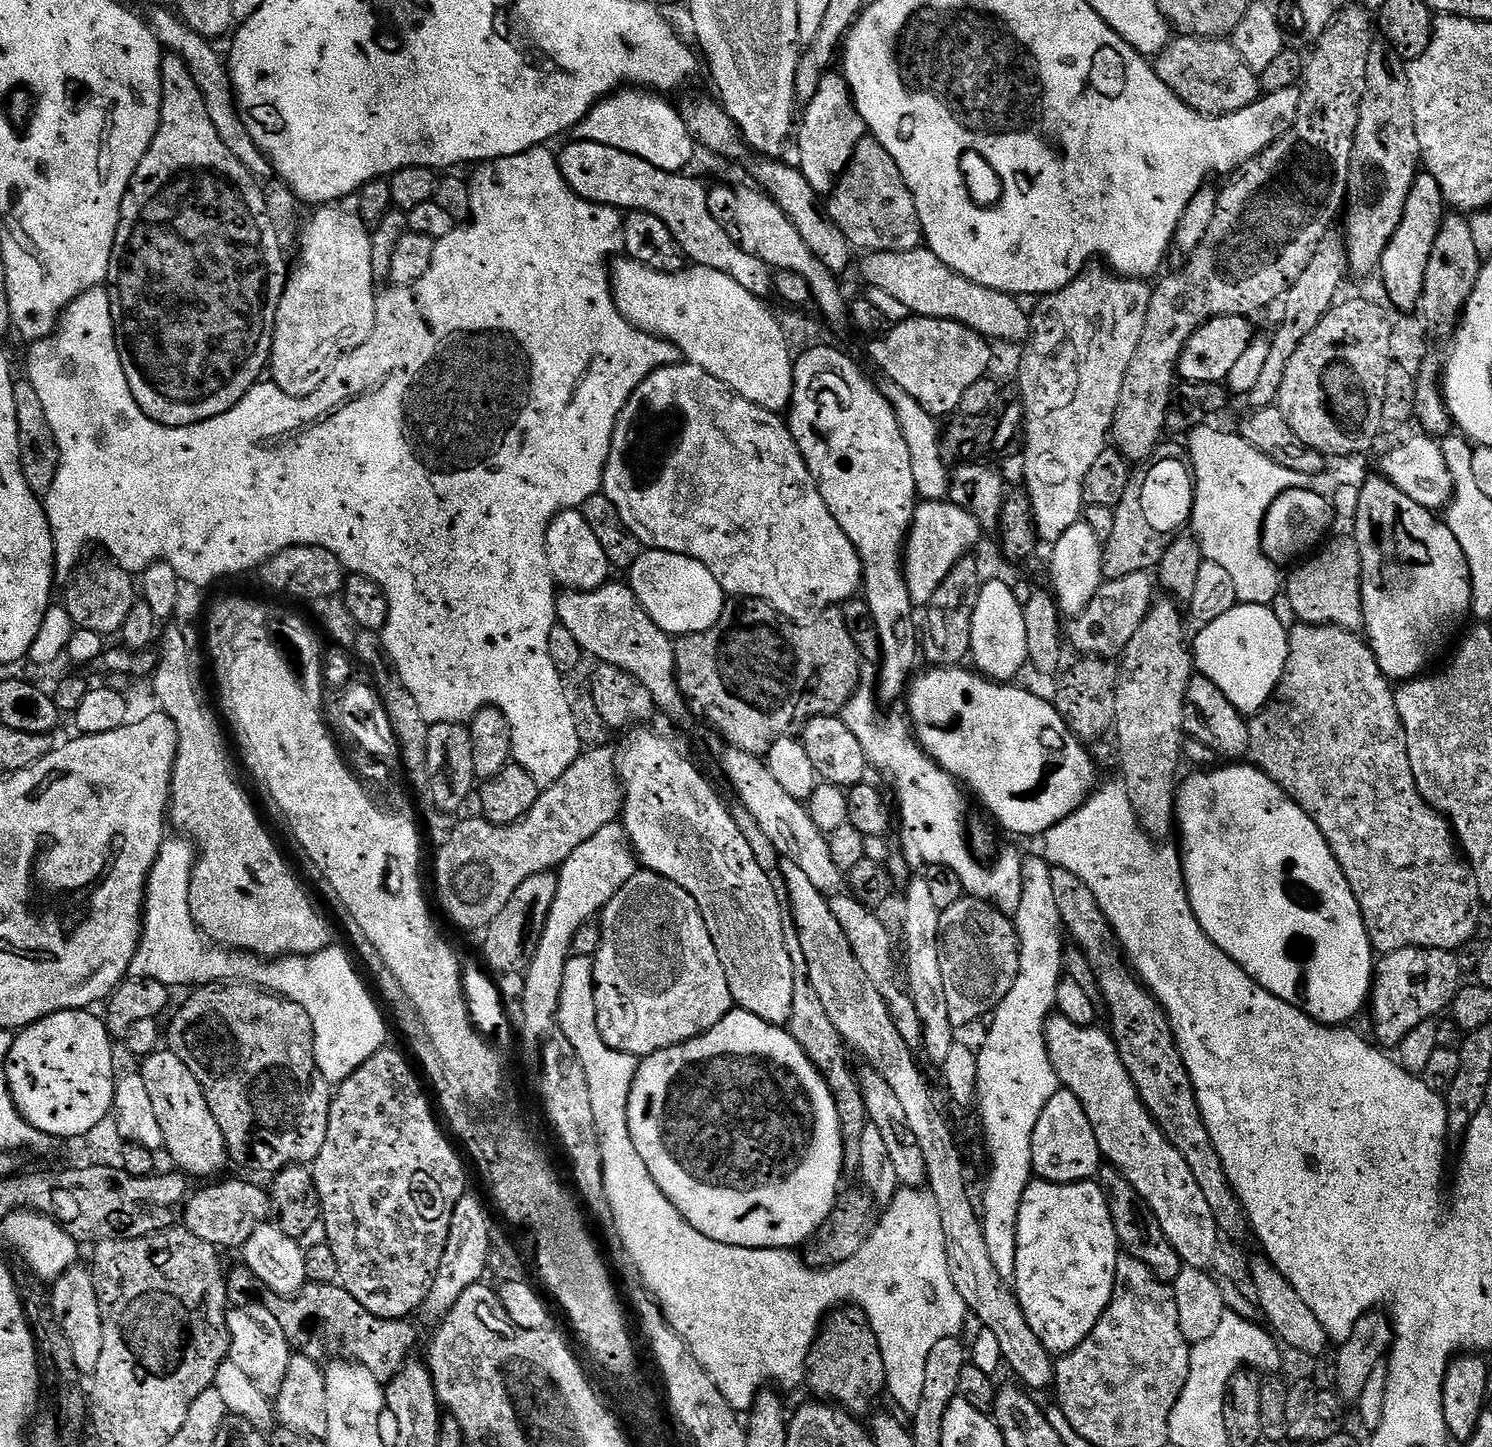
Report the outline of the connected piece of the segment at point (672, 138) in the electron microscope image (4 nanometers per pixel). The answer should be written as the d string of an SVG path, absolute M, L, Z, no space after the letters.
M617 90L597 100L581 124L576 125L575 139L614 146L614 150L634 154L663 172L683 173L698 153L698 145L678 108L664 100L663 95L648 90Z

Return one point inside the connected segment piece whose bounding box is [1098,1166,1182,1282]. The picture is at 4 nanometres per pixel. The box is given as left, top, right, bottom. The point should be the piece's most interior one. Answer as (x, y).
(1136, 1226)

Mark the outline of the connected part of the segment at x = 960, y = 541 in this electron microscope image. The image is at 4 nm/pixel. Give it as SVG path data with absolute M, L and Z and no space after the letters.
M947 499L917 503L902 553L902 575L908 584L913 605L927 606L930 598L934 598L934 590L938 590L938 586L946 582L946 574L954 570L963 556L973 551L972 547L980 539L980 523L965 508L960 508Z

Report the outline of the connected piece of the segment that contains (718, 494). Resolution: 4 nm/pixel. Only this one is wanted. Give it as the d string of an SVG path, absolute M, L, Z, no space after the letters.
M681 362L654 370L641 382L638 390L634 390L614 426L610 454L604 467L602 494L610 498L610 502L614 502L618 514L622 514L622 522L630 526L634 538L638 538L645 549L673 552L694 558L702 562L702 566L706 566L706 570L710 570L714 578L718 578L722 590L729 597L764 600L788 620L807 622L817 619L826 609L853 599L861 591L864 583L866 573L860 565L856 547L850 542L850 538L846 538L842 526L838 526L834 514L830 514L822 494L816 489L816 479L810 474L785 417L742 398L736 392L731 392L726 385L718 382L718 378L693 364Z

